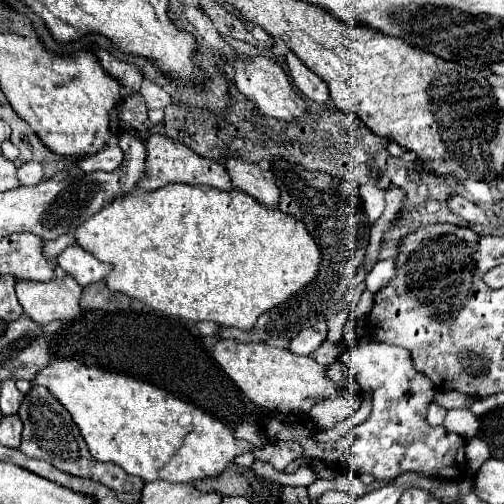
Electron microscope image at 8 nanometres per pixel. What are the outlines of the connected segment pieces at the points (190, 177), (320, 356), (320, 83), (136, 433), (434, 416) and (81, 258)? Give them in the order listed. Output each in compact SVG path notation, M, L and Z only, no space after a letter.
M151 135L145 141L145 149L147 149L147 161L145 161L145 173L143 179L137 183L137 189L141 191L151 191L151 189L159 189L167 183L189 183L189 185L211 185L217 187L221 191L231 191L231 181L229 175L225 171L225 167L217 161L205 159L201 155L197 155L191 147L171 141L165 135Z
M345 339L337 343L323 343L323 347L319 347L319 351L313 353L313 359L321 365L333 365L347 349L349 349L349 343Z
M287 53L285 55L285 61L287 61L287 67L289 67L289 75L293 79L293 83L301 89L301 93L315 101L315 103L321 103L325 105L329 101L329 89L325 85L325 81L321 77L317 77L309 67L305 67L301 63L301 59L295 55L295 53Z
M55 359L35 375L31 385L49 389L49 393L67 409L97 461L113 461L129 475L135 475L143 481L163 479L171 483L191 483L195 479L215 477L223 473L235 455L253 449L251 443L235 439L233 429L213 419L209 413L197 409L195 405L177 399L169 391L127 375L83 365L77 359Z
M431 403L431 405L429 405L429 411L427 411L427 421L429 421L431 425L441 425L443 419L445 419L445 415L447 415L447 409L443 409L443 407L437 405L437 403Z
M69 245L57 257L57 265L63 267L71 277L75 277L83 287L105 279L111 271L111 263L101 263L95 255L81 249L79 245Z

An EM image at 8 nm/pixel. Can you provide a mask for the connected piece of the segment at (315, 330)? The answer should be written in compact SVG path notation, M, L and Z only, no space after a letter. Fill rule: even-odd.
M317 321L313 327L303 329L299 335L295 335L291 339L289 349L299 355L311 355L325 339L327 339L327 325L325 321Z

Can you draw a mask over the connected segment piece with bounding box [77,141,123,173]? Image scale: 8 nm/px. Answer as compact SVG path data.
M115 141L109 143L105 147L105 151L89 155L89 159L77 161L77 165L87 173L91 173L91 171L115 171L121 163L123 163L123 151Z

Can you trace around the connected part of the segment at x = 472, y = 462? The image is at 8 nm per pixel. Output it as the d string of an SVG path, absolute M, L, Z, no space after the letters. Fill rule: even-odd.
M477 437L467 441L465 451L467 451L467 467L469 467L471 473L475 473L487 457L491 457L487 443L483 439L477 439Z

